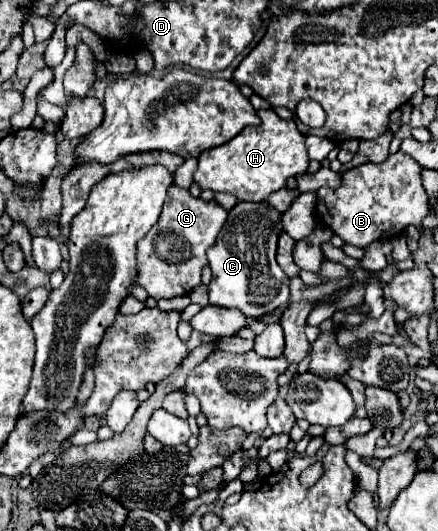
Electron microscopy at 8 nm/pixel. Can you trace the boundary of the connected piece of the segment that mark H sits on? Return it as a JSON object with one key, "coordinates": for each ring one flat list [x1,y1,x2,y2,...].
{"coordinates":[[272,108,258,110,260,124,244,128,230,142,210,148,198,156,198,168,194,180,202,190,210,188,214,192,230,192,238,200,264,202,272,192,286,186,290,176,304,174,308,170,308,154,304,146,304,136,298,132,292,120,280,118]]}

